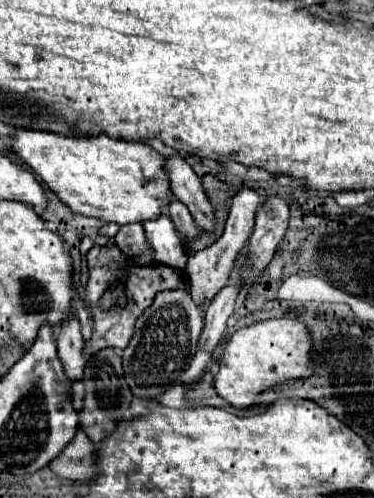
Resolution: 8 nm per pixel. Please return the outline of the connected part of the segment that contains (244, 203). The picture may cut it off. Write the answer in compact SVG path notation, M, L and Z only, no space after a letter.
M242 187L234 197L232 197L232 205L230 205L230 215L224 227L224 233L220 235L220 239L216 239L210 247L190 255L186 271L190 271L190 291L194 291L194 299L198 299L198 295L202 295L202 299L206 299L206 303L220 291L220 287L226 285L226 279L230 277L232 265L234 265L234 255L238 255L238 251L242 251L246 239L250 237L250 231L254 229L254 215L256 209L260 205L260 197L254 189L250 187Z

